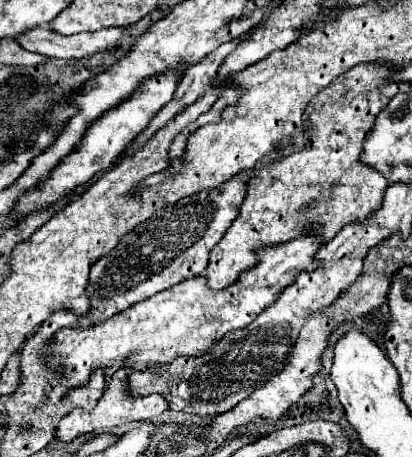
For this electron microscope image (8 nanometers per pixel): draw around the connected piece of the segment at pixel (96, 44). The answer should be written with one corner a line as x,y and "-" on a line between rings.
39,26
21,34
17,42
29,52
39,52
49,58
71,60
71,58
87,58
97,52
111,52
119,46
119,38
127,34
129,28
113,26
113,28
103,28
99,32
63,36
47,26

